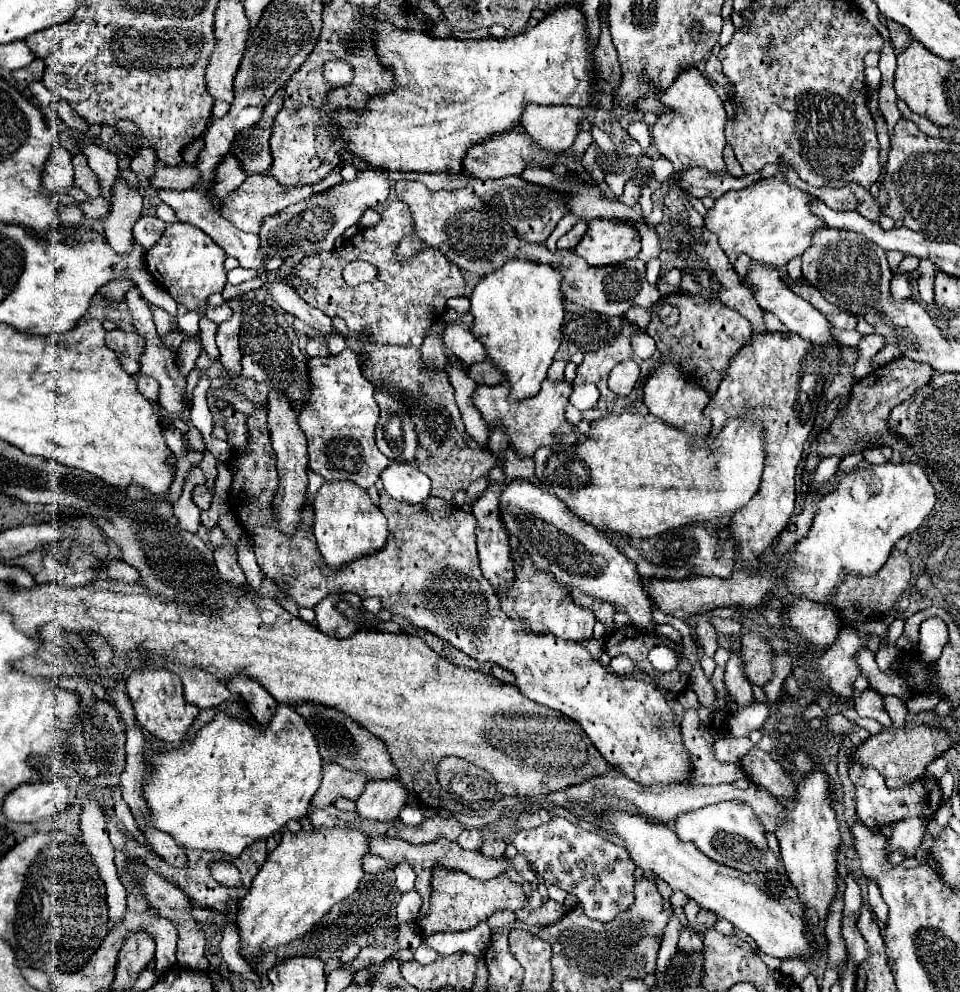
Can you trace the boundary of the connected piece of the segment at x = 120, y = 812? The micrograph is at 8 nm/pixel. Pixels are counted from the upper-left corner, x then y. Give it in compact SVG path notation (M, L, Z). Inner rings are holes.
M116 785L114 786L114 788L115 789L113 792L113 810L115 811L117 817L121 820L125 828L132 834L134 839L139 844L143 845L149 850L152 850L152 847L150 846L150 844L148 844L143 833L138 829L129 806L125 803L125 801L122 798L120 785Z

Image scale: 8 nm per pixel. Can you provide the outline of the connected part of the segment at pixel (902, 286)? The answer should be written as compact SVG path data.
M897 268L892 270L892 280L890 283L890 291L895 300L906 299L911 297L911 290L907 276L900 276L897 272Z

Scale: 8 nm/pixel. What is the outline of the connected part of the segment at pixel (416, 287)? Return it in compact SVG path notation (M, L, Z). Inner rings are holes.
M400 200L392 202L376 226L360 230L338 250L322 252L320 256L306 256L292 268L284 282L300 284L298 294L310 306L320 308L330 318L340 316L354 332L354 340L364 332L364 328L370 328L372 342L420 348L428 328L446 312L446 300L450 296L464 296L464 278L460 268L448 262L436 248L424 248L424 252L418 252L406 262L398 260L394 250L404 236L412 234L412 228L408 206ZM354 260L368 260L374 264L380 270L378 278L356 288L346 286L342 270Z

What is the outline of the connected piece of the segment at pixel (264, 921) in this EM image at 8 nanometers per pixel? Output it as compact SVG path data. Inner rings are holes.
M322 828L310 832L286 832L274 852L268 854L244 900L240 900L238 950L248 962L276 946L302 938L338 902L348 898L360 884L362 858L368 854L368 838L360 830Z

